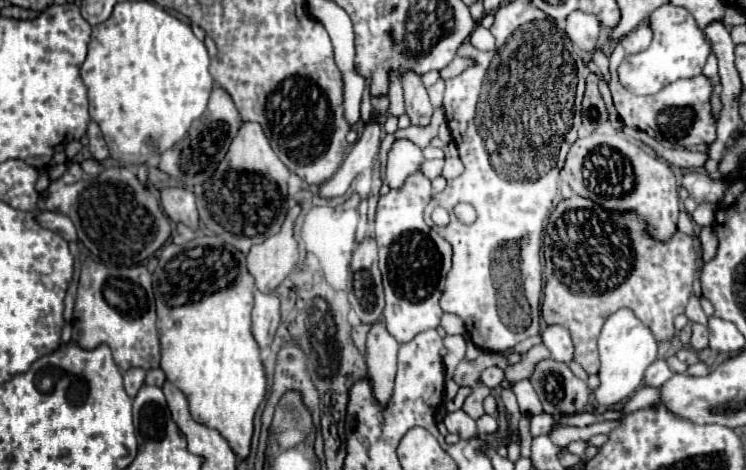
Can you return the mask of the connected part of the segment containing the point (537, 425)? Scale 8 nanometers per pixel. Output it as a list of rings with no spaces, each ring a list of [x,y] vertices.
[[[546,413],[536,415],[536,417],[530,417],[531,435],[534,435],[534,437],[536,437],[536,435],[548,435],[554,423],[556,423],[556,419],[550,417],[550,415],[546,415]]]

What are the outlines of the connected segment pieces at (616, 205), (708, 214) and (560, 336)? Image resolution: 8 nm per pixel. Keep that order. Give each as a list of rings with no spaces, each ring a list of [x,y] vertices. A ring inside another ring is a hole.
[[[592,133],[590,137],[578,139],[568,151],[562,177],[578,195],[594,199],[608,211],[636,211],[648,221],[650,233],[656,239],[666,241],[676,231],[680,199],[670,165],[646,153],[646,149],[624,133]]]
[[[700,203],[696,207],[696,211],[692,213],[692,219],[700,227],[710,227],[714,223],[714,213],[716,213],[716,205],[712,205],[712,203]]]
[[[552,325],[546,327],[542,331],[542,341],[546,345],[546,349],[550,351],[550,357],[560,361],[560,363],[570,363],[574,357],[574,343],[570,333],[560,327],[560,325]]]

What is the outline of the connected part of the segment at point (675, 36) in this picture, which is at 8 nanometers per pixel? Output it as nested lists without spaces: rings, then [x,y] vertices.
[[[662,5],[660,9],[652,13],[650,25],[654,31],[654,39],[650,47],[645,51],[630,55],[618,67],[620,85],[634,95],[654,95],[662,87],[678,79],[700,75],[710,53],[710,47],[704,41],[702,31],[698,29],[694,17],[684,7]]]

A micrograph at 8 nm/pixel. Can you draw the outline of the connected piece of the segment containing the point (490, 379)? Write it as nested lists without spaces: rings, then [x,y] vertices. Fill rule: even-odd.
[[[488,367],[484,373],[482,373],[482,377],[480,377],[480,381],[486,385],[486,387],[496,387],[496,385],[500,385],[500,381],[504,379],[504,371],[502,369],[498,369],[498,367]]]

